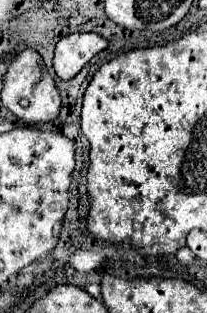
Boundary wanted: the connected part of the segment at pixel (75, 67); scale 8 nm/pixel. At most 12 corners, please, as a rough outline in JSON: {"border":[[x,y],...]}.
{"border":[[69,34],[55,46],[53,68],[73,78],[107,48],[99,34]]}

